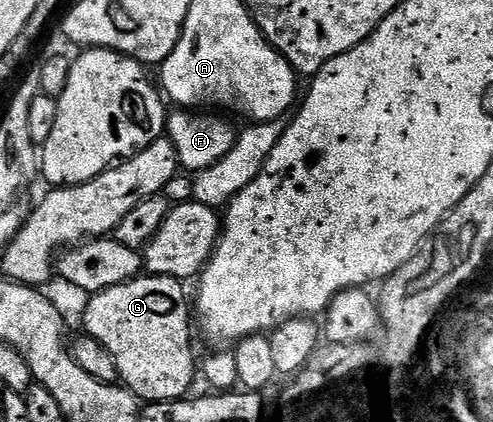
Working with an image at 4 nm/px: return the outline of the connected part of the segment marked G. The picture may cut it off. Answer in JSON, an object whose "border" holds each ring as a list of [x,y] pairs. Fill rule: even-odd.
{"border":[[[147,274],[89,296],[85,334],[112,353],[119,380],[147,404],[173,403],[191,394],[194,371],[196,375],[194,347],[190,344],[192,303],[186,300],[182,287],[177,279]]]}

